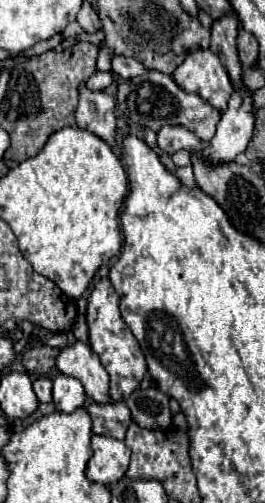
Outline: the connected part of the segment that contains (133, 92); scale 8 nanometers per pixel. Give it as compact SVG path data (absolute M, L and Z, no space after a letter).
M147 71L135 79L121 81L117 85L117 105L119 111L139 127L149 127L155 133L165 125L183 125L189 131L193 131L201 141L211 141L215 127L221 119L221 113L213 109L209 103L205 103L201 97L193 93L185 93L171 75L165 75L161 71Z

